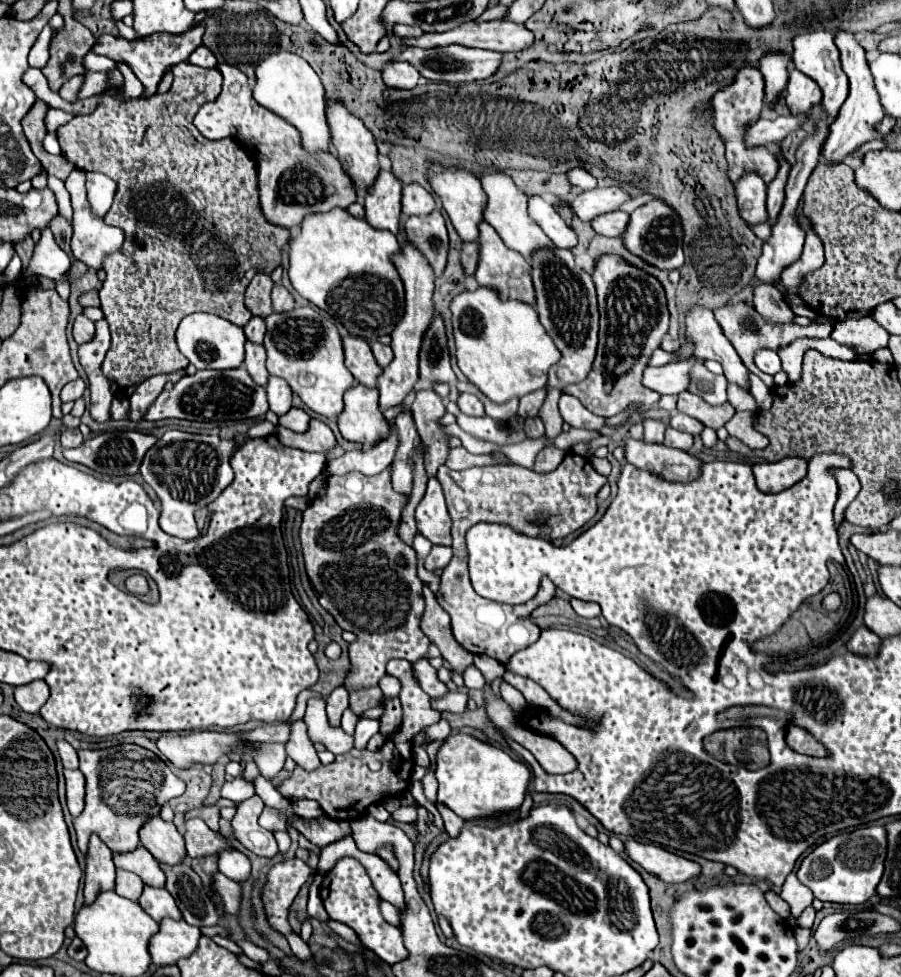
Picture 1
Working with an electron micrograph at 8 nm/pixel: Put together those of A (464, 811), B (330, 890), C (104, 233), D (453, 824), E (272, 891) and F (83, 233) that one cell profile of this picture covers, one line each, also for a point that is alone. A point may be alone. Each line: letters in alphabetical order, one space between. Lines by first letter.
A
B
C F
D
E

